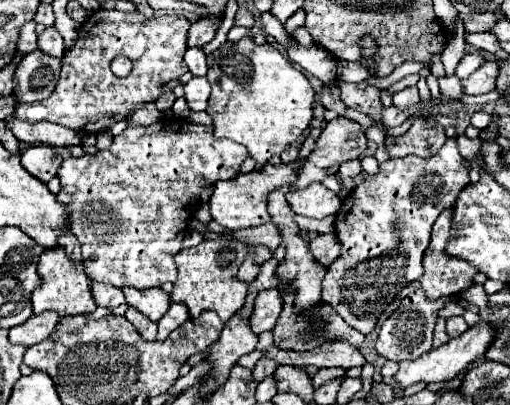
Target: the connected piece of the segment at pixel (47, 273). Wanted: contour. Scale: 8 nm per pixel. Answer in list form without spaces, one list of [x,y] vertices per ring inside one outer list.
[[[55,247],[53,251],[43,251],[39,257],[39,275],[43,279],[41,287],[33,291],[31,303],[33,303],[33,313],[43,313],[43,311],[57,311],[61,317],[65,315],[87,315],[95,311],[95,301],[91,295],[91,281],[87,279],[85,271],[81,265],[75,265],[63,251],[63,247]]]

